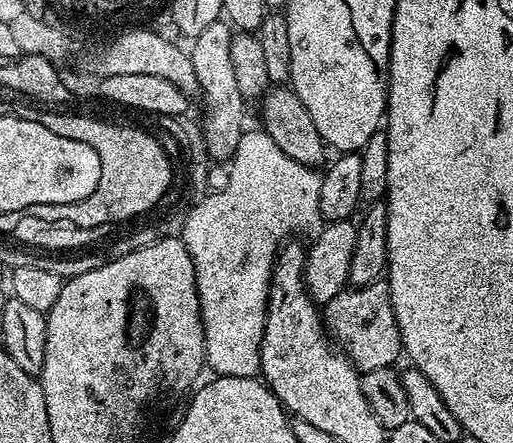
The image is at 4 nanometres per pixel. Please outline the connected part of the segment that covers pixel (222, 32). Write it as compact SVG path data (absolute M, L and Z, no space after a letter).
M218 20L207 24L188 47L191 64L195 64L195 76L199 76L200 97L205 98L205 150L217 162L228 163L246 129L245 106L247 99L239 92L235 71L231 64L231 40L234 31L230 23Z

